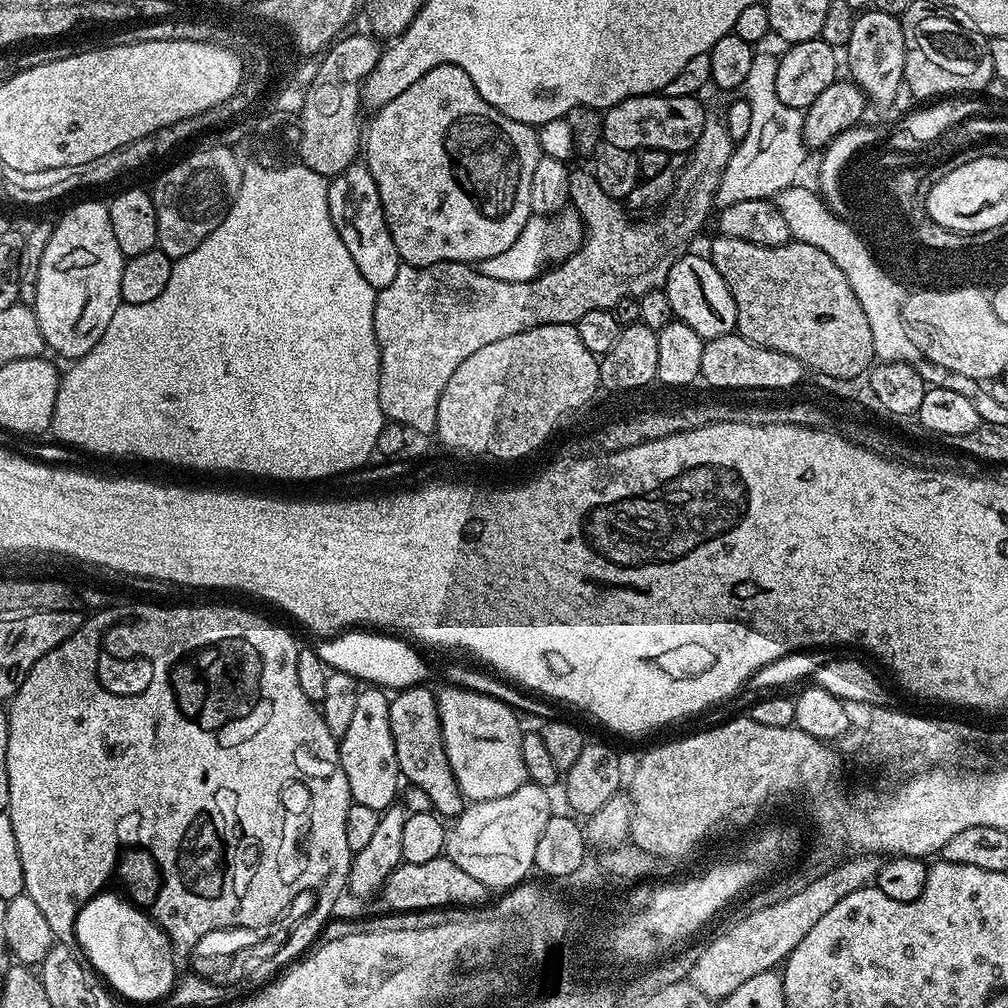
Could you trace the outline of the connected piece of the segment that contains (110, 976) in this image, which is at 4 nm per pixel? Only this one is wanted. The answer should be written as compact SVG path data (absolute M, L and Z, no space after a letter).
M110 892L89 899L75 920L77 941L93 971L123 999L134 1002L165 999L175 988L178 979L175 947L145 911L139 911L136 909L139 907L123 900Z

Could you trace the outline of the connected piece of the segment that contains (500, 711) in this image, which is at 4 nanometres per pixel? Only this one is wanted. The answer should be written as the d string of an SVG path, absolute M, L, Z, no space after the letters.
M444 686L436 692L436 709L448 769L465 801L506 798L506 794L514 794L514 790L529 783L526 762L522 762L524 732L515 708L484 693Z

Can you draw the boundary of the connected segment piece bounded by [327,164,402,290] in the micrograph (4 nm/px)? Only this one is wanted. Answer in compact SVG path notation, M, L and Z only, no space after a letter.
M352 165L346 171L333 177L328 186L327 204L331 221L334 222L339 237L345 243L354 266L361 271L362 278L365 278L366 282L377 290L394 282L402 261L393 239L390 238L388 223L378 196L378 188L367 165Z

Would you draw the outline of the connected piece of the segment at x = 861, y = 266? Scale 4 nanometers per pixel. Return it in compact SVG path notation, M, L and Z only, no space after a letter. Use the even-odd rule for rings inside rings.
M793 186L782 190L774 200L782 210L782 218L786 218L786 226L790 226L792 240L802 244L809 244L812 240L824 242L824 246L818 242L818 250L822 250L822 254L830 254L830 258L834 258L834 266L838 266L842 274L846 274L846 282L850 282L850 290L854 290L854 295L866 314L866 322L870 322L870 338L874 338L877 361L919 361L921 355L918 346L914 346L914 342L900 327L899 288L896 288L895 284L892 284L888 277L872 264L867 252L864 252L864 248L861 247L860 241L844 227L844 224L840 224L832 213L831 207L825 203L824 197L815 191L812 193L808 188L800 187ZM828 234L830 234L830 240L832 238L836 240L834 246L838 248L826 248Z

